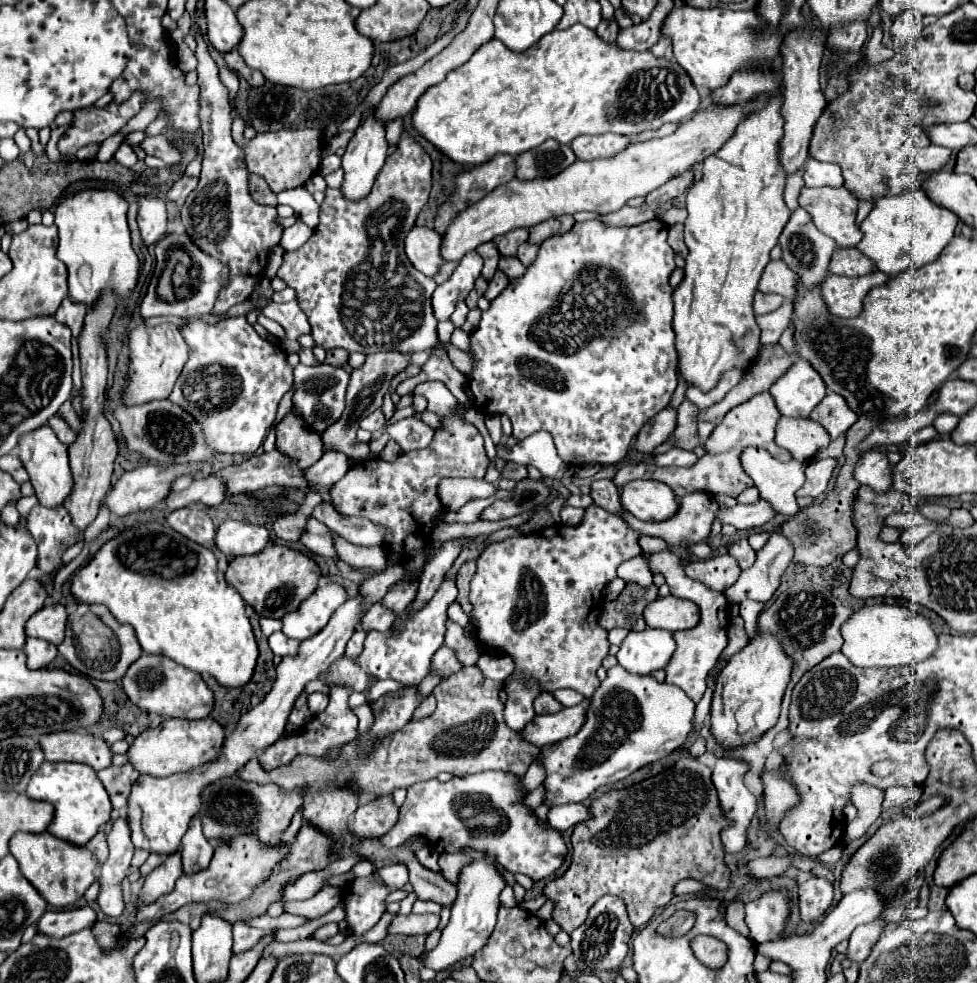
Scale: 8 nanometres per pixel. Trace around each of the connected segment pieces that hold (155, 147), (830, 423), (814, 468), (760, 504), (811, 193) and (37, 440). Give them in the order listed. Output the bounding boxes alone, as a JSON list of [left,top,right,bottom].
[[139,135,181,165],[811,393,857,439],[797,459,835,497],[717,499,773,531],[799,187,861,247],[19,425,73,507]]

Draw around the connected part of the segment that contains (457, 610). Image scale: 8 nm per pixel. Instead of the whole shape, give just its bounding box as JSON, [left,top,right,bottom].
[447,603,469,627]

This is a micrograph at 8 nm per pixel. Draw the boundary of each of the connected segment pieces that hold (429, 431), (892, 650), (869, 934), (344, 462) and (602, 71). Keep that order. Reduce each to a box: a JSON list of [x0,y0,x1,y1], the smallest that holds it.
[[387,417,435,451],[841,605,939,667],[847,917,887,963],[307,451,349,497],[411,25,699,167]]

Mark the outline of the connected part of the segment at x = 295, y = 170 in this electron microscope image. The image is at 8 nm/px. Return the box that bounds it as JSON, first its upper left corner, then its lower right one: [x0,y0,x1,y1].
[245,129,323,191]

